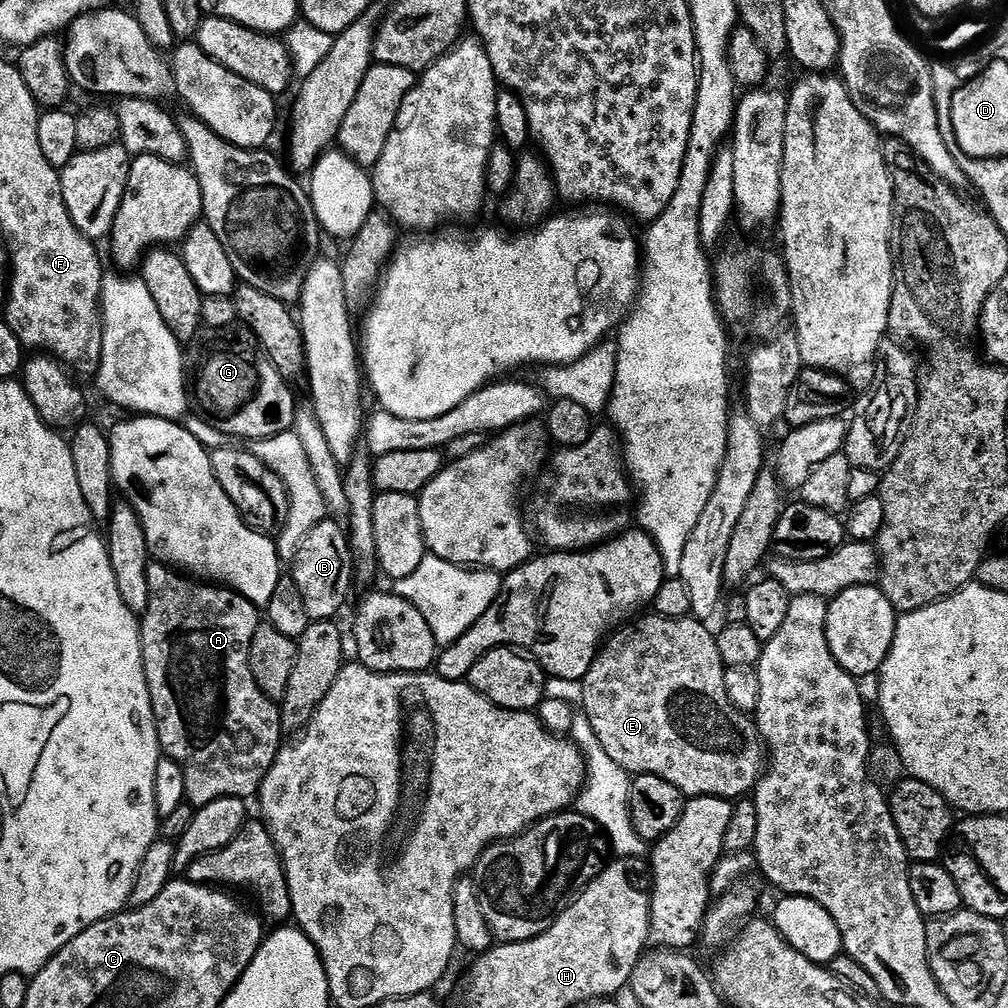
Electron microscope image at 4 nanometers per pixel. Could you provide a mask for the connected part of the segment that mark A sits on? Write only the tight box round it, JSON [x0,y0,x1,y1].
[140,562,282,809]

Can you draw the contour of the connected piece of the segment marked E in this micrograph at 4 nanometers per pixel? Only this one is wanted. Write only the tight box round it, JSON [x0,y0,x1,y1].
[582,614,764,798]

